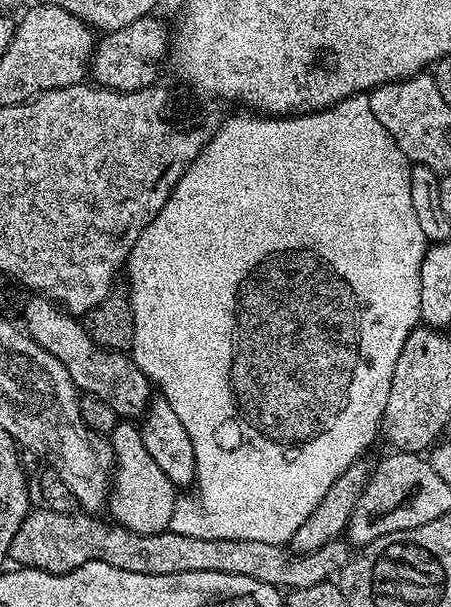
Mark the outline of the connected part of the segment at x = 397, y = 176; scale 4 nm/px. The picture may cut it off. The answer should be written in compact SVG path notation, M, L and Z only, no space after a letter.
M362 93L352 95L343 101L339 101L334 107L328 107L322 111L312 111L309 115L262 115L260 113L241 113L245 115L233 115L221 128L214 130L209 136L207 145L191 161L191 165L179 177L175 189L167 197L163 209L143 229L139 241L131 249L127 260L127 271L129 267L129 288L127 294L131 313L133 314L133 342L131 344L131 357L139 365L139 369L149 378L150 384L157 387L160 394L169 402L171 409L179 413L179 421L183 421L183 429L191 437L191 445L195 449L195 469L197 478L195 480L195 492L197 499L182 498L174 509L174 515L171 517L170 528L175 533L183 533L183 537L203 537L204 539L242 539L243 541L267 541L268 543L288 544L289 538L315 513L315 505L323 501L323 496L331 485L352 463L362 458L366 454L365 450L373 443L373 438L378 438L379 424L385 406L387 397L391 393L391 377L395 373L397 359L403 353L403 341L407 341L409 332L418 326L421 317L421 306L419 305L419 269L423 265L423 257L427 250L427 242L422 232L422 227L418 224L418 218L415 217L414 206L411 205L411 171L412 166L408 157L395 145L395 137L383 129L382 123L375 118L375 113L371 113L368 94Z

